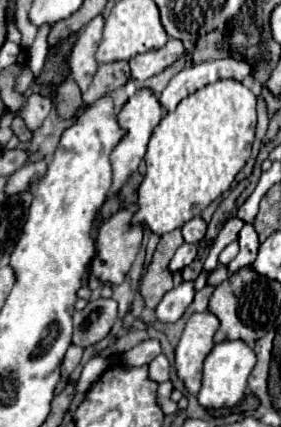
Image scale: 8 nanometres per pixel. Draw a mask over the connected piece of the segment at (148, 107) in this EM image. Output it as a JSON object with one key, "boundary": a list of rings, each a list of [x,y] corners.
{"boundary":[[[137,89],[135,95],[123,105],[123,109],[119,111],[117,119],[121,121],[121,125],[125,125],[127,129],[127,135],[119,141],[119,145],[113,149],[111,153],[111,167],[113,167],[113,185],[111,185],[111,193],[117,193],[123,183],[127,181],[127,177],[137,171],[141,159],[145,157],[145,151],[147,151],[147,141],[151,137],[151,131],[153,127],[161,121],[163,117],[163,109],[161,109],[161,103],[159,103],[159,97],[153,93],[153,89]]]}

